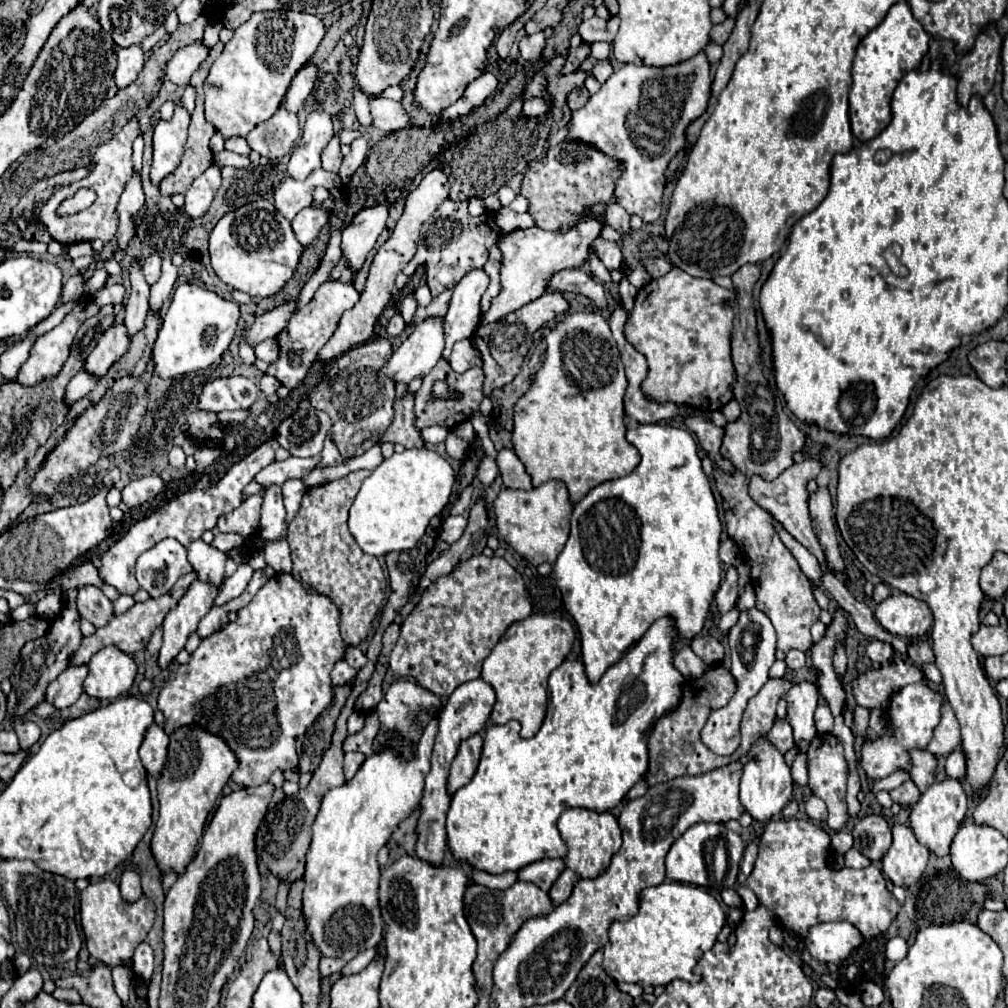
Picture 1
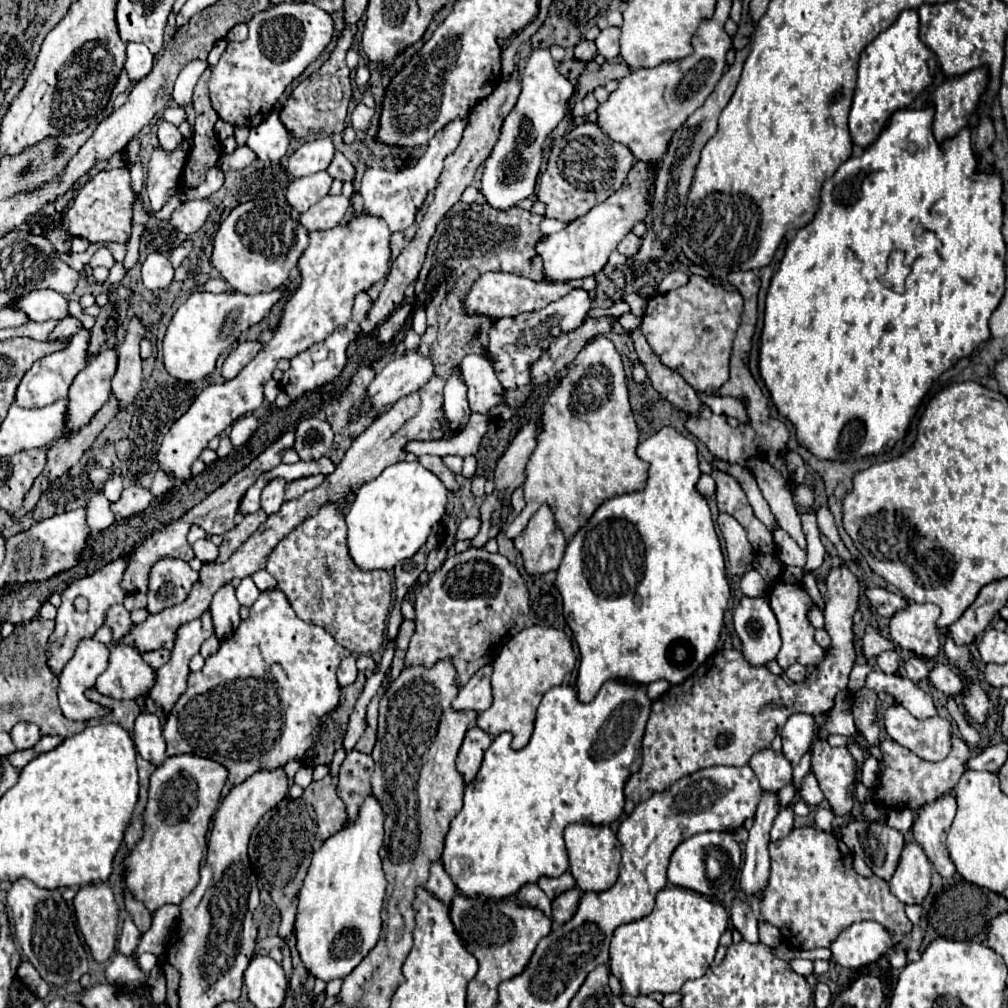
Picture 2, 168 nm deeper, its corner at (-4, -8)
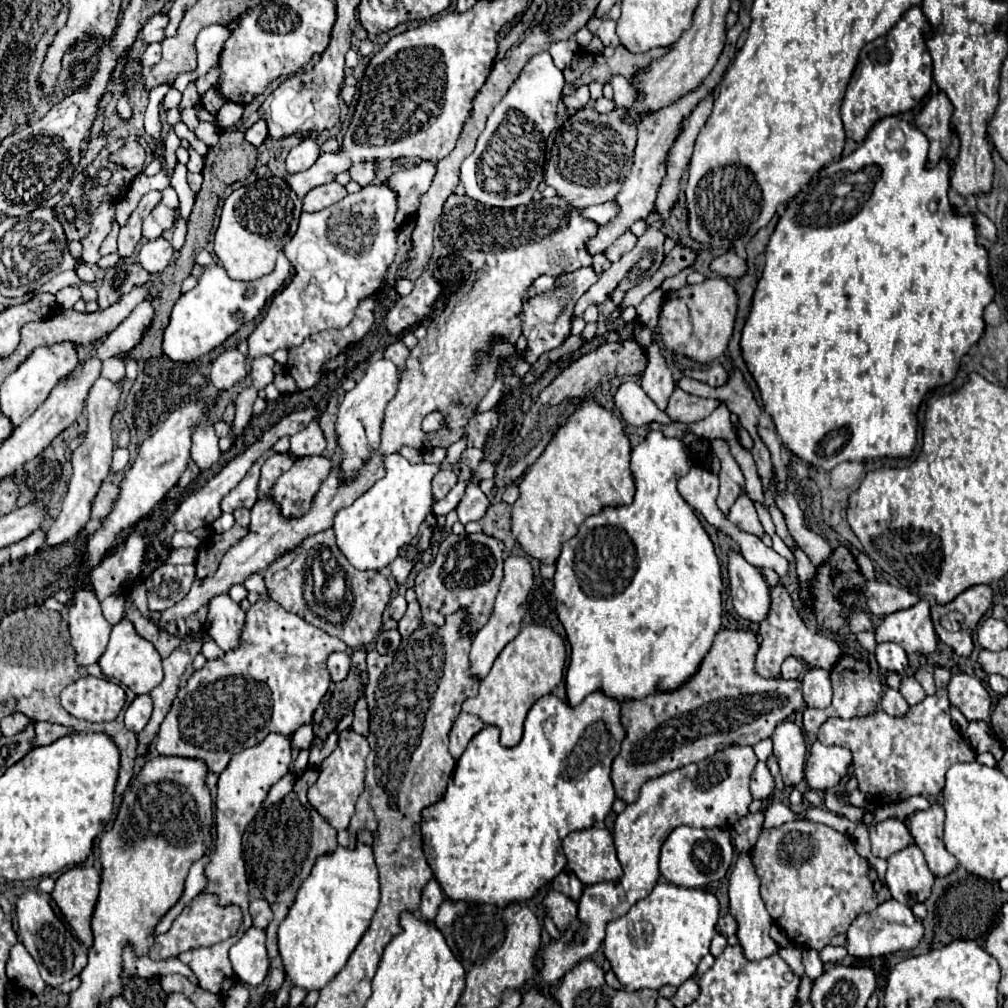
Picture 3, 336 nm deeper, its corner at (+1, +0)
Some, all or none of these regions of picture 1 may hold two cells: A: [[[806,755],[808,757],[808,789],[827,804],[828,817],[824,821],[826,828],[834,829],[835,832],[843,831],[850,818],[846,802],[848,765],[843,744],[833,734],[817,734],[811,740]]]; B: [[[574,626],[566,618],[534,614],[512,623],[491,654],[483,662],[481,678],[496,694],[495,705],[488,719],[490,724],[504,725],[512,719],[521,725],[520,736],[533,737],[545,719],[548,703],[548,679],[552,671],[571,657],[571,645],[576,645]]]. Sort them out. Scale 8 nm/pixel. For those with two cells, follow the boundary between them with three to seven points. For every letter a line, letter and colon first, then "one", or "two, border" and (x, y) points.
A: one
B: one

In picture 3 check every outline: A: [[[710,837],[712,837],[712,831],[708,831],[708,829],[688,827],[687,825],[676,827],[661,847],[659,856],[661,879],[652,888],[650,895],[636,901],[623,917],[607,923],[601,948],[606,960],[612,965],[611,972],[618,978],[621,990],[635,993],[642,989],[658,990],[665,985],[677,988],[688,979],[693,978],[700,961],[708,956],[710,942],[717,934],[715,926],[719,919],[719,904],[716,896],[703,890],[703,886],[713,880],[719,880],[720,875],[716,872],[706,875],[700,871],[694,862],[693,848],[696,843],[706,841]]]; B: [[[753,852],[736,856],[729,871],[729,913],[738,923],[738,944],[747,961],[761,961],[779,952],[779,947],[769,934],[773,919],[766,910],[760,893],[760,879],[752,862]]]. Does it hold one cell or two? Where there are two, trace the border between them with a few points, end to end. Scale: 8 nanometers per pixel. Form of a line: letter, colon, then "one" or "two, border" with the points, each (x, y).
A: two, border (661, 879), (666, 879), (681, 886), (702, 888)
B: one

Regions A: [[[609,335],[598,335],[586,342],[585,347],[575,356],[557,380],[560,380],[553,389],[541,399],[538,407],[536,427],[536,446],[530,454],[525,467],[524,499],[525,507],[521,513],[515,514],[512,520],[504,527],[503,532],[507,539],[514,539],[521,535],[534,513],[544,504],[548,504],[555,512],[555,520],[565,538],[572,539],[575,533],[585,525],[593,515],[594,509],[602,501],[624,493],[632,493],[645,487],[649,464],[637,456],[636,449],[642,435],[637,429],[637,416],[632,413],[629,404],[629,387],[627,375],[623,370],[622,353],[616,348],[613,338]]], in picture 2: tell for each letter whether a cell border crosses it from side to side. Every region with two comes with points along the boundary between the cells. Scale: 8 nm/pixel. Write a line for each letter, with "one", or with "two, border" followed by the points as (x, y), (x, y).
A: one

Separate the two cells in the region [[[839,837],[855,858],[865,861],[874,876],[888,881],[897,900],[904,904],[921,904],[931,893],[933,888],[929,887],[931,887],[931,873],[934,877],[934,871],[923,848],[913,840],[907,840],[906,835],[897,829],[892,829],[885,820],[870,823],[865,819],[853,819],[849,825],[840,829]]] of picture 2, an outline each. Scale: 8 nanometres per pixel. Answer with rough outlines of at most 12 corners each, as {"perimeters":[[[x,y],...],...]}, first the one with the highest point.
{"perimeters":[[[853,819],[839,837],[888,882],[906,835],[885,820]],[[913,840],[903,846],[888,884],[897,900],[921,904],[933,866]]]}

